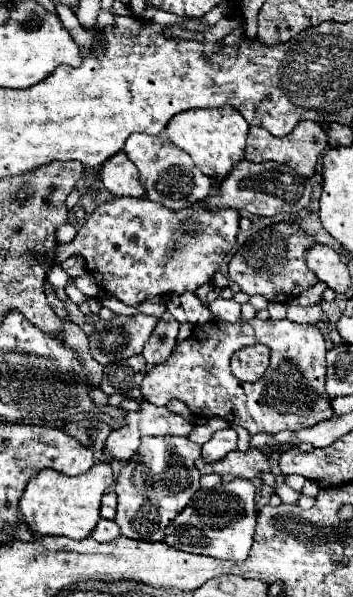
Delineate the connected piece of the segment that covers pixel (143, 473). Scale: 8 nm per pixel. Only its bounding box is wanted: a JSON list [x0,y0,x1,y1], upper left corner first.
[115,436,201,542]

